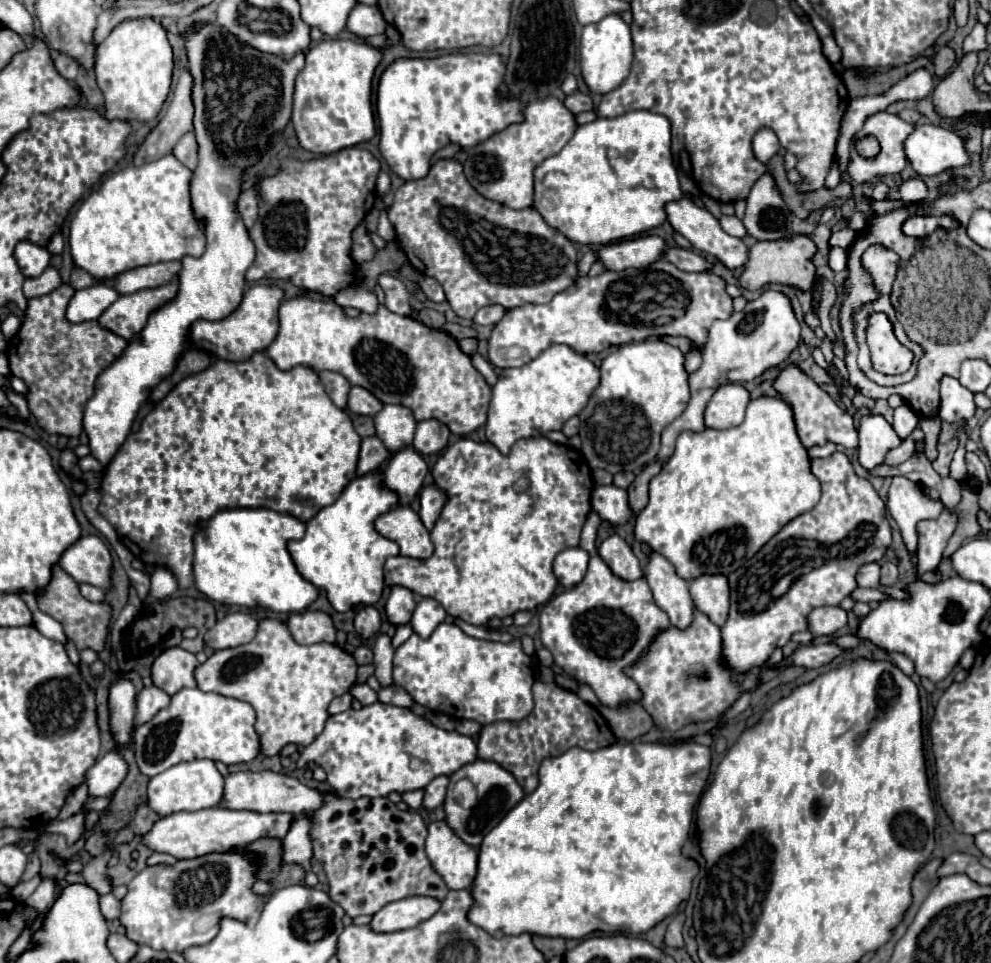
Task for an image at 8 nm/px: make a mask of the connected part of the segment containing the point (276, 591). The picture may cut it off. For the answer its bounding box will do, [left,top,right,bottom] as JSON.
[193,508,319,614]

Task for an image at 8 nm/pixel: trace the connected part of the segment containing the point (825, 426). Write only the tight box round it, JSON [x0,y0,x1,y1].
[773,364,843,448]

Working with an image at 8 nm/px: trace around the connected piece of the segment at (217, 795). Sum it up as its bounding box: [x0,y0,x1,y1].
[147,760,223,816]

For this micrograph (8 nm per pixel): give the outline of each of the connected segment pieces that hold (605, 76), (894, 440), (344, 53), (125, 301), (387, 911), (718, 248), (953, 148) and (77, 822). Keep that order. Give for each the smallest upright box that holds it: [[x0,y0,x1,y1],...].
[[581,16,633,94],[859,414,901,470],[293,40,381,154],[97,282,179,342],[369,896,441,932],[665,196,747,268],[905,124,971,176],[49,814,85,844]]

